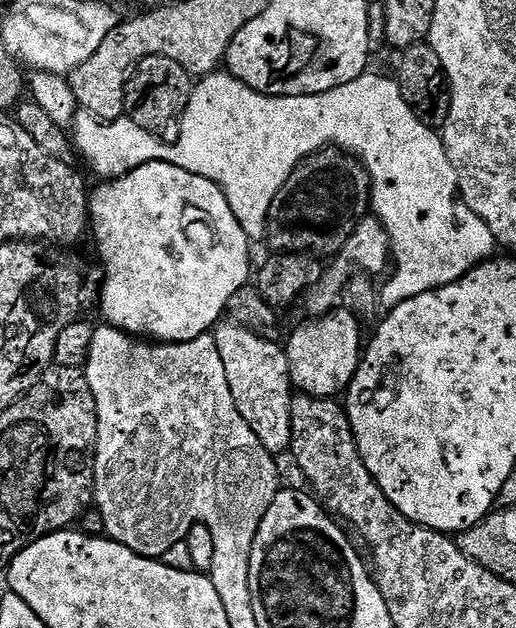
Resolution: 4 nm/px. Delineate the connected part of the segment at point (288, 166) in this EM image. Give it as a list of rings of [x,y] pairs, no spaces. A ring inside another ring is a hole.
[[[217,71],[208,74],[207,77],[199,78],[193,84],[192,94],[190,95],[190,103],[186,106],[182,116],[179,118],[178,126],[180,125],[180,138],[173,145],[167,145],[164,141],[159,141],[159,136],[156,133],[146,131],[142,127],[138,127],[138,123],[128,120],[127,116],[119,117],[117,121],[100,121],[96,117],[92,117],[89,113],[80,111],[76,114],[74,122],[74,145],[78,150],[81,158],[85,157],[88,160],[88,165],[94,172],[100,176],[100,179],[115,179],[124,177],[130,171],[134,171],[138,167],[142,167],[151,161],[165,161],[171,165],[182,167],[186,171],[190,171],[194,175],[202,175],[202,179],[210,179],[210,183],[214,183],[222,191],[222,195],[226,195],[226,203],[230,203],[230,211],[234,211],[234,219],[238,219],[238,223],[242,227],[242,231],[246,231],[249,239],[256,237],[263,238],[266,233],[268,224],[268,212],[270,211],[270,203],[274,199],[274,195],[278,195],[278,191],[282,187],[282,183],[286,183],[286,179],[296,169],[297,165],[304,160],[305,157],[310,157],[314,153],[320,152],[321,149],[335,147],[345,151],[357,151],[356,149],[368,149],[368,153],[372,157],[396,157],[396,165],[371,165],[367,166],[368,176],[372,179],[372,187],[370,190],[370,209],[381,223],[384,224],[384,229],[388,233],[388,243],[390,246],[391,256],[394,258],[394,269],[396,265],[396,274],[389,279],[385,285],[379,290],[379,304],[385,310],[393,309],[398,303],[406,303],[406,299],[414,299],[414,295],[422,295],[431,289],[437,289],[443,285],[454,283],[458,279],[462,279],[476,265],[481,265],[483,261],[489,260],[497,252],[498,246],[494,235],[490,231],[490,227],[486,227],[486,223],[482,223],[482,219],[478,219],[478,215],[474,215],[474,211],[470,211],[470,207],[466,207],[464,202],[458,196],[458,186],[456,184],[456,172],[450,163],[450,155],[446,155],[446,147],[444,146],[443,136],[437,130],[426,127],[418,119],[418,115],[414,115],[414,111],[406,103],[406,99],[402,99],[402,91],[400,85],[391,76],[383,77],[380,73],[372,73],[373,71],[365,71],[358,79],[354,79],[350,83],[346,83],[342,87],[334,87],[325,93],[318,95],[306,95],[305,97],[271,97],[265,93],[254,91],[250,87],[246,87],[238,79],[234,79],[227,71]]]

